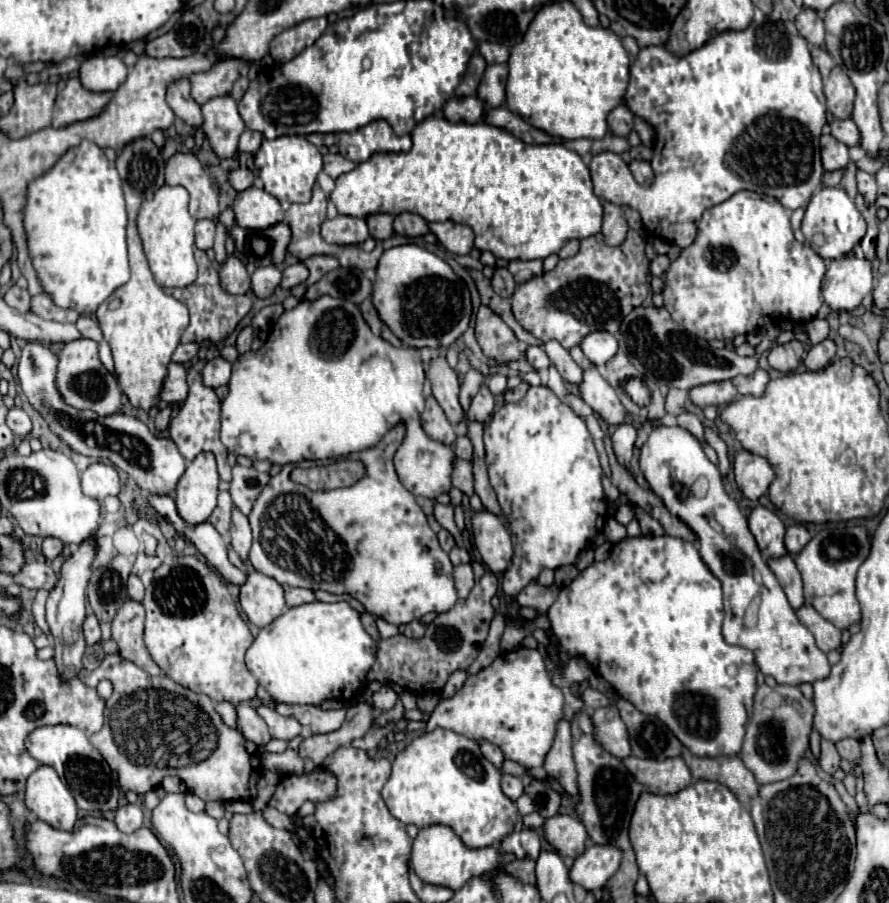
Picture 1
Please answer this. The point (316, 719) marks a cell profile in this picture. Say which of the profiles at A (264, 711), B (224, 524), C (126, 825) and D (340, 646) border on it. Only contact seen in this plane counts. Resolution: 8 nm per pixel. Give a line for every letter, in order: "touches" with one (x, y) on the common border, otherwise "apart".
A: touches (289, 716)
B: apart
C: apart
D: touches (297, 704)

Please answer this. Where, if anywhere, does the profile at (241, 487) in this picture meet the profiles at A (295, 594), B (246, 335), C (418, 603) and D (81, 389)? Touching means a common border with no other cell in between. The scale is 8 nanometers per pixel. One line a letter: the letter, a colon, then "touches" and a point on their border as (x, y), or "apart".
A: apart
B: apart
C: touches (259, 495)
D: apart

